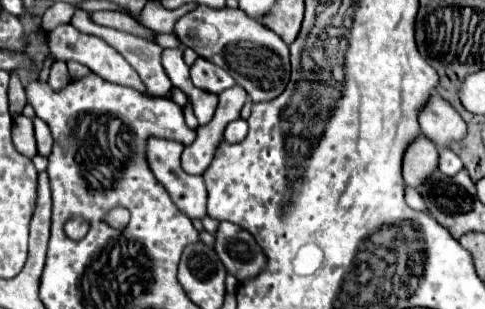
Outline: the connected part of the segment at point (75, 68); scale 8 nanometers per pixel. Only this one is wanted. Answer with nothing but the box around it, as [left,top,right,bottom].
[67,62,91,80]

